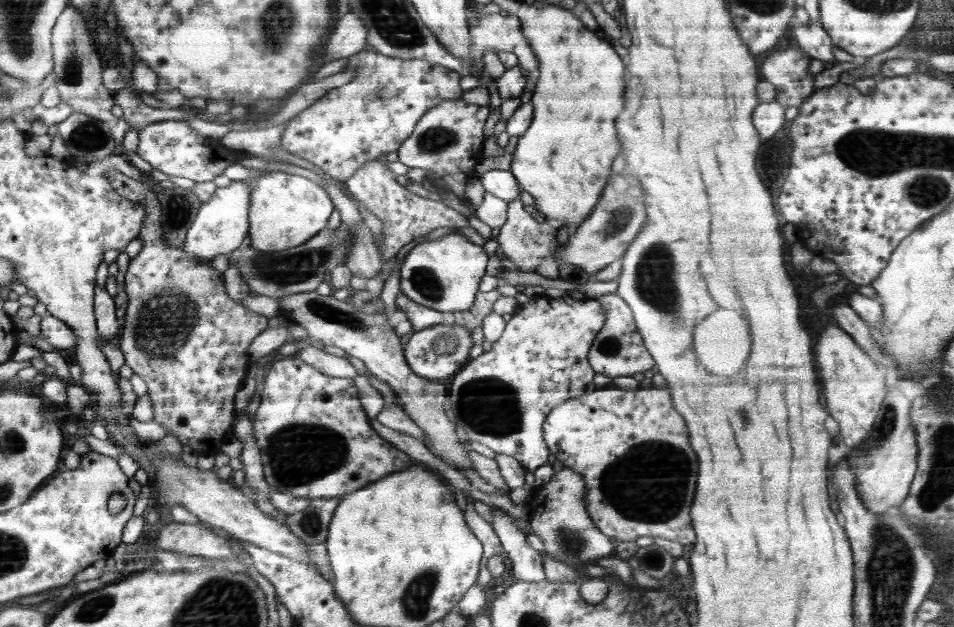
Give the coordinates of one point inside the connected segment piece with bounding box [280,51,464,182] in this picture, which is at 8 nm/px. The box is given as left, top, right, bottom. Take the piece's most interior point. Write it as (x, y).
(373, 115)

